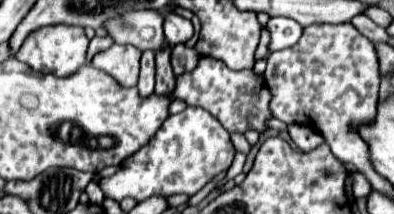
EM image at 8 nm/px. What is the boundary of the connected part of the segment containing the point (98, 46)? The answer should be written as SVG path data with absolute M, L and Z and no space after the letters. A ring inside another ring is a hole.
M105 36L105 38L93 38L91 42L89 42L89 50L87 50L87 62L97 54L97 52L101 52L101 50L105 50L105 48L109 48L113 42L111 42L111 38L109 36Z

